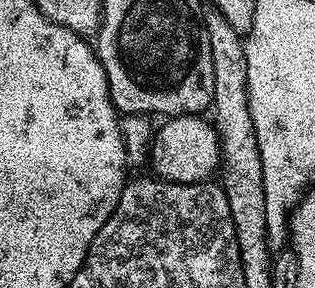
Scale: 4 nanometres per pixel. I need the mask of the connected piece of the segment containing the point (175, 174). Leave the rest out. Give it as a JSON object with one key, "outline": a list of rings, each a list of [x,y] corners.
{"outline":[[[176,115],[154,132],[149,164],[156,176],[175,183],[206,183],[220,170],[219,135],[215,124],[203,115]]]}

